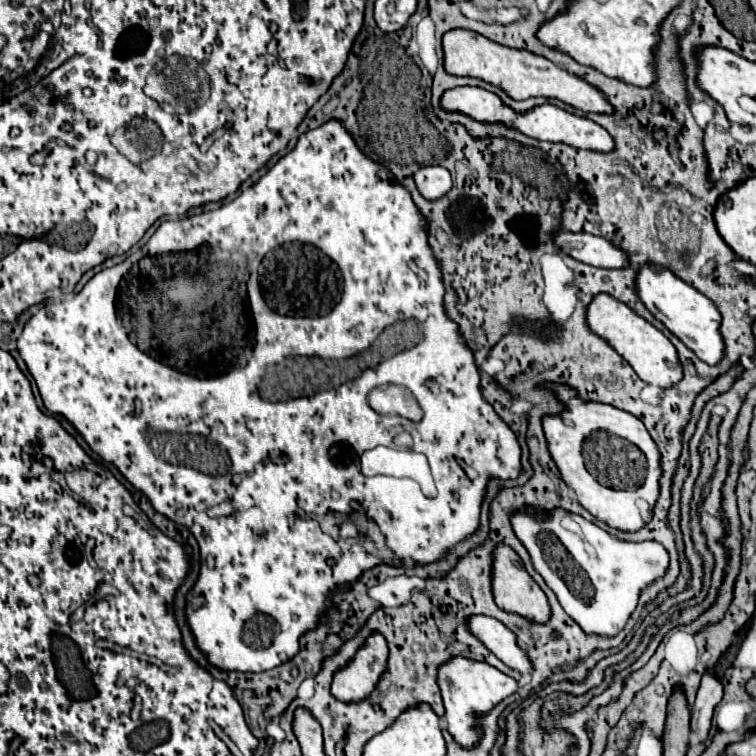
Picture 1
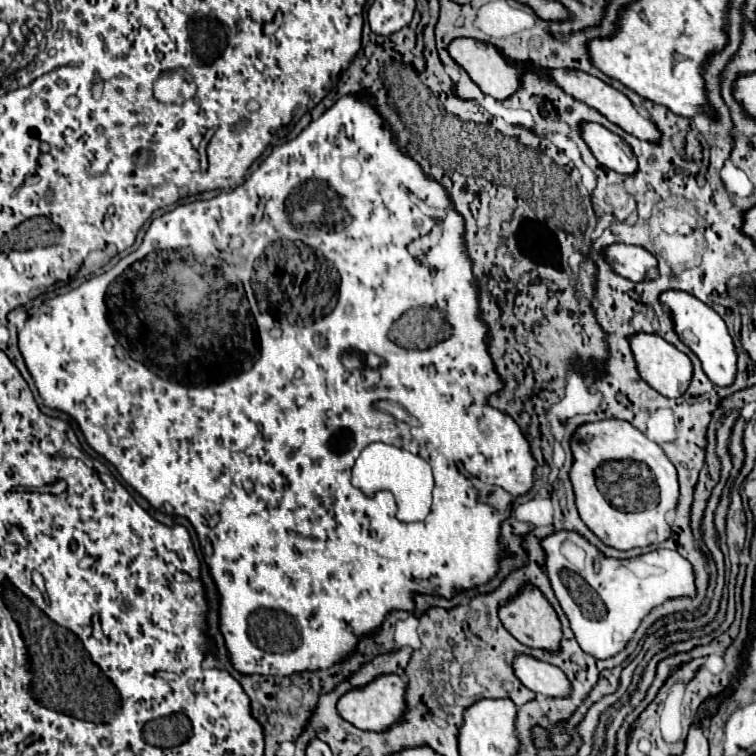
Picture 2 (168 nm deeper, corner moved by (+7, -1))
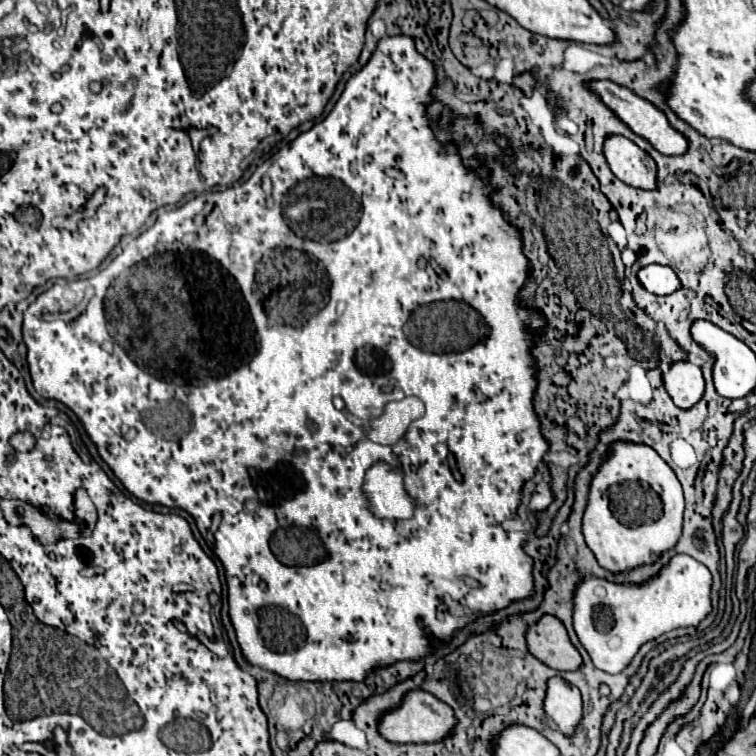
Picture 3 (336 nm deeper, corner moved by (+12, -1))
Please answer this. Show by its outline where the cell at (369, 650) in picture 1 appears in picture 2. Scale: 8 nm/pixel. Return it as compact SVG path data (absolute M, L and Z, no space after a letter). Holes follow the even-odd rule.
M381 675L373 683L343 695L337 703L337 709L339 709L339 715L345 721L353 723L357 729L381 733L389 729L389 725L395 725L397 721L401 721L401 717L405 715L405 679L399 675Z

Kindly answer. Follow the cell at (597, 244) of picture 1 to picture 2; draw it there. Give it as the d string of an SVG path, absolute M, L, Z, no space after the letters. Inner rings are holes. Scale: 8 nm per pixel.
M615 243L607 247L607 259L613 265L615 273L631 279L631 281L647 281L647 271L657 267L657 259L643 247L633 245L621 245Z

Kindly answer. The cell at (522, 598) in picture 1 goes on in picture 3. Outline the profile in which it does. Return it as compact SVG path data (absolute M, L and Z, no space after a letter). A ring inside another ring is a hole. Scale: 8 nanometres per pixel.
M544 615L528 627L526 645L536 659L558 671L572 671L582 663L580 653L570 643L562 621L554 615Z

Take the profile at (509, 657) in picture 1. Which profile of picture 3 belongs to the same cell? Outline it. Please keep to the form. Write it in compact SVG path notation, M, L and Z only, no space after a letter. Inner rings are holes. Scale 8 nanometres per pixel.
M558 675L546 681L546 695L542 707L558 723L564 735L572 735L582 719L580 691Z

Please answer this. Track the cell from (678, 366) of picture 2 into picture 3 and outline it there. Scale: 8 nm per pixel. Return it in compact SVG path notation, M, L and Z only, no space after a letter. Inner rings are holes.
M688 359L674 361L666 373L662 373L664 389L672 397L672 401L688 409L692 407L704 393L704 377L698 365Z

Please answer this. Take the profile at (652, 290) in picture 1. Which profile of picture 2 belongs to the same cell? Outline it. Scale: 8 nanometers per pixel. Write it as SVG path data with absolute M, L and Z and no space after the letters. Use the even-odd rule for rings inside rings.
M665 291L661 295L661 303L671 311L675 319L675 331L681 337L681 341L701 359L707 377L719 387L733 385L737 375L737 351L721 315L705 303L701 303L697 297L683 291Z

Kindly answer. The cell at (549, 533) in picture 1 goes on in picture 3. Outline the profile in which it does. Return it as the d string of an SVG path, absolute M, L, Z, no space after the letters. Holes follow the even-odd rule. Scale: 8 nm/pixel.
M674 555L658 575L644 583L612 583L584 577L572 591L574 631L592 663L606 673L620 673L642 643L666 631L698 625L710 611L710 571L688 555Z

